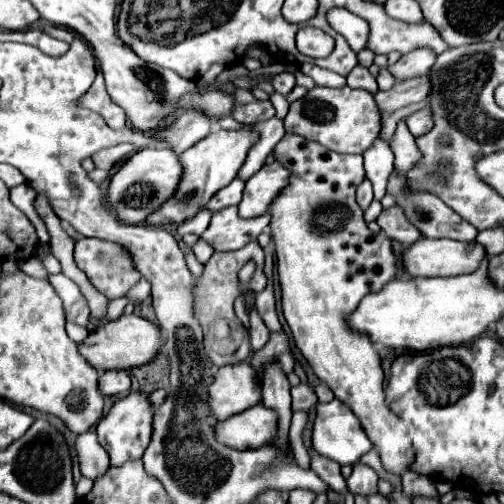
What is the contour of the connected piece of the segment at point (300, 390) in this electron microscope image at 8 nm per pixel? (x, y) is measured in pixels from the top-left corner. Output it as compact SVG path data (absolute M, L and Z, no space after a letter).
M300 383L298 387L292 387L292 409L294 411L310 411L318 403L318 397L312 387Z

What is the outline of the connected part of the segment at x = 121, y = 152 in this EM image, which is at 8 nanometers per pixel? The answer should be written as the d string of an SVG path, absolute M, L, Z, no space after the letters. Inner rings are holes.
M118 145L118 147L110 147L110 149L102 149L100 153L96 153L96 155L92 155L90 159L94 161L94 165L98 167L98 169L110 169L120 157L124 157L124 155L128 155L130 151L136 151L132 145Z

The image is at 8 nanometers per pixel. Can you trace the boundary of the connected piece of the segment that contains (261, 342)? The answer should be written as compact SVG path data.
M256 307L250 311L250 339L252 339L253 352L262 349L268 343L268 339L270 339L270 329L262 321L262 317L258 315Z

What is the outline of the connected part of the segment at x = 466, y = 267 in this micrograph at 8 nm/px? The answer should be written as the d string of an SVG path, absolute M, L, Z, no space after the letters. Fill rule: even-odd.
M418 239L416 243L408 245L402 255L400 263L410 277L452 277L476 271L480 259L484 257L482 245L474 243L460 243L452 239Z

